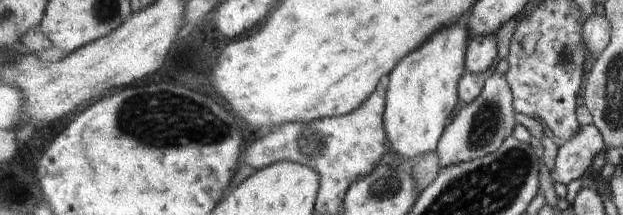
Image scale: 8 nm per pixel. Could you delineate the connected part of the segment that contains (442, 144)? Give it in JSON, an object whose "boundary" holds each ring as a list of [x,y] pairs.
{"boundary":[[[492,70],[483,93],[469,105],[463,105],[454,114],[438,145],[439,167],[453,167],[459,163],[469,163],[495,153],[511,136],[513,129],[513,109],[511,109],[511,89],[503,79],[504,73]]]}

